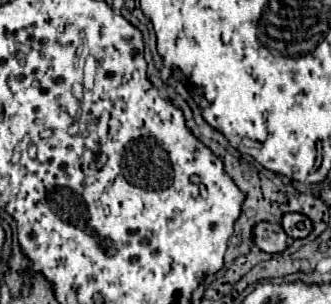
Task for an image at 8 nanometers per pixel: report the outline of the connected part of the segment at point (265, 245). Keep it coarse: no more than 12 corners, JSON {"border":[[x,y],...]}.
{"border":[[259,223],[255,245],[265,253],[283,253],[289,237],[279,223]]}

